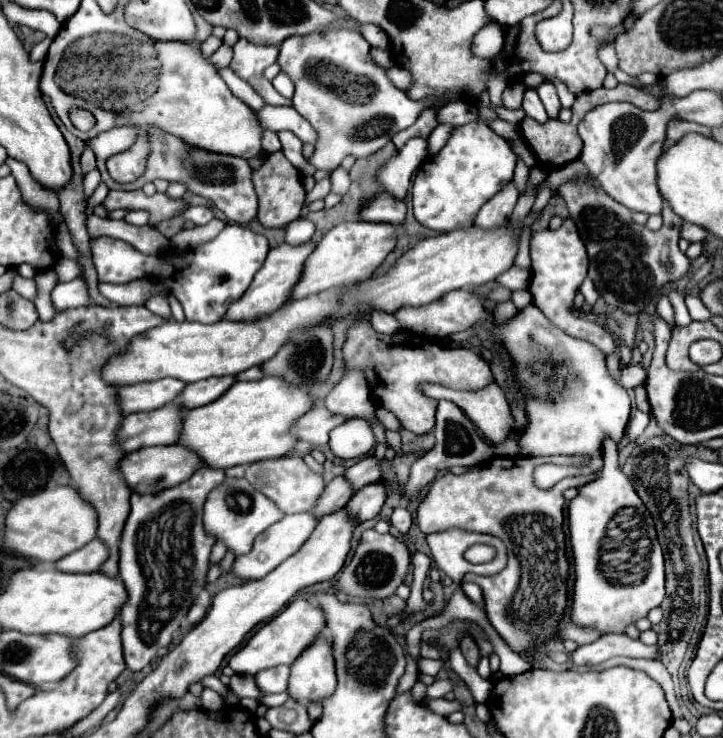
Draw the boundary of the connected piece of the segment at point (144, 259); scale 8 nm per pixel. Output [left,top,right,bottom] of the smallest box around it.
[91,224,269,324]

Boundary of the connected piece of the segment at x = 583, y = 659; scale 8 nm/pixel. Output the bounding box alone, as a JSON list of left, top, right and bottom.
[573,634,659,666]

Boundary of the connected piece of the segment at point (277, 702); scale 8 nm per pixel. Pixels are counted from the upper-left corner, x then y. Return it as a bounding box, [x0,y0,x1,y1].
[261,692,289,708]

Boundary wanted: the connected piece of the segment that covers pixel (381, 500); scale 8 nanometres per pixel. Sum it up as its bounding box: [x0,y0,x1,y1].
[347,480,389,522]

